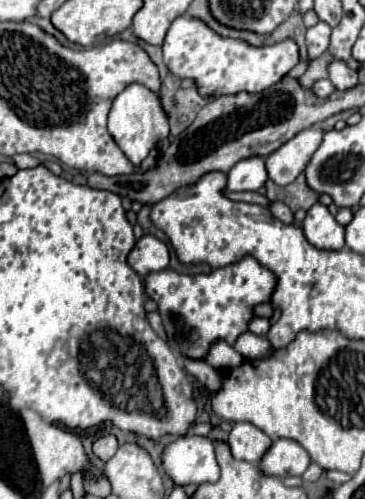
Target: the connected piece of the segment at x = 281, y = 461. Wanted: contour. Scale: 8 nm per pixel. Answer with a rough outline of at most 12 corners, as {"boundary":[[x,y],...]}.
{"boundary":[[279,438],[259,466],[265,474],[301,476],[311,458],[299,442]]}

